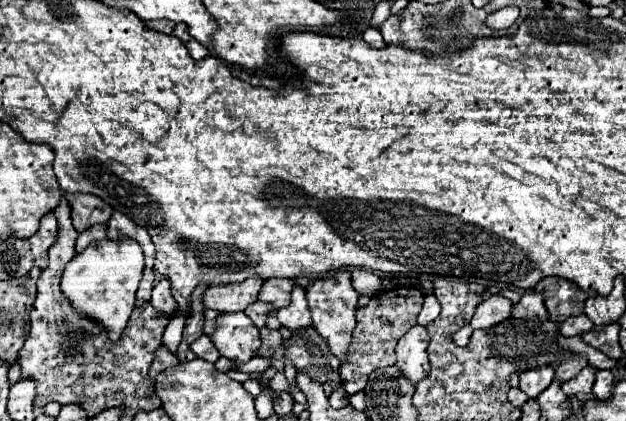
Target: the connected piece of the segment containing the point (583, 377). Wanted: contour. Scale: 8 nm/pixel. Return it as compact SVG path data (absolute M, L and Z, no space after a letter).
M587 366L587 368L583 368L575 378L563 382L563 384L561 384L561 390L563 390L567 396L573 396L573 394L577 394L577 392L591 392L593 380L595 380L595 368Z

